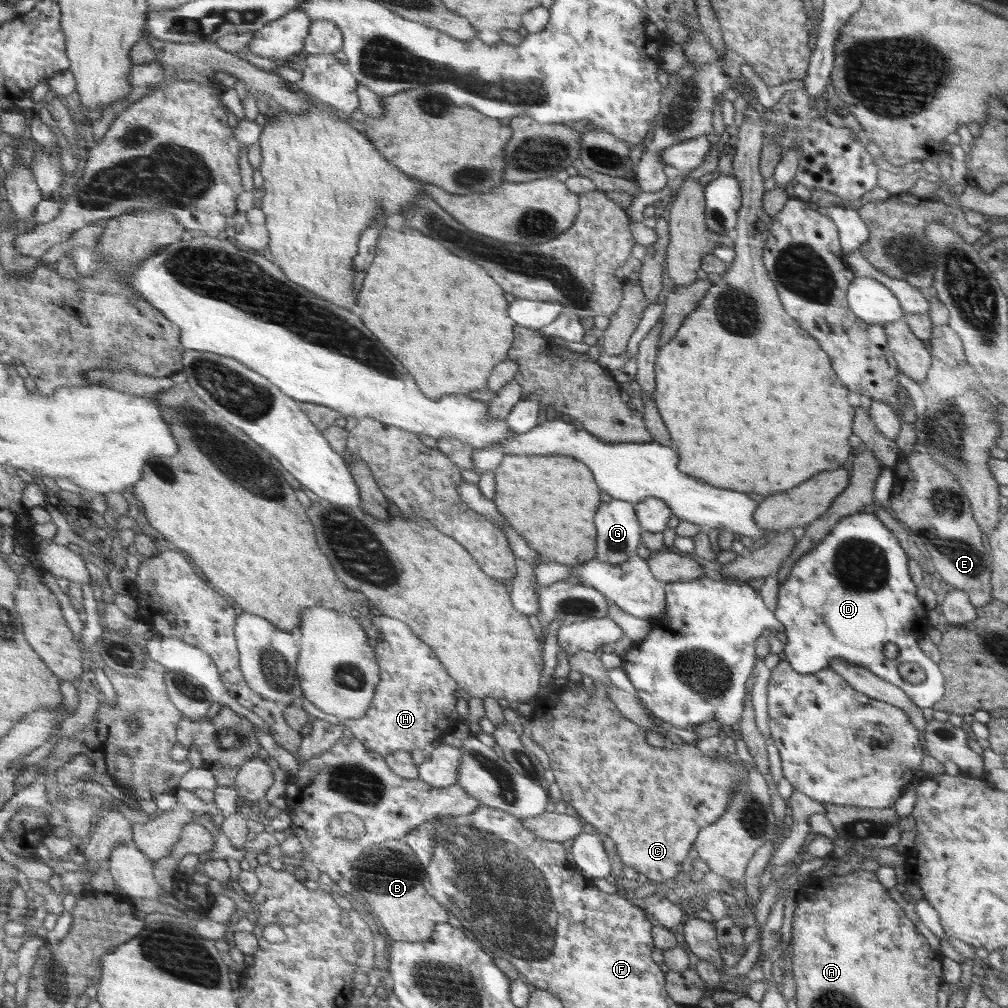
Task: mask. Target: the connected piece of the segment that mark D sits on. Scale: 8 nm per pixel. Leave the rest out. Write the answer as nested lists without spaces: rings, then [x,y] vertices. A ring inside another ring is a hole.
[[[863,511],[839,520],[832,534],[820,543],[814,551],[808,552],[791,568],[788,578],[778,591],[777,608],[774,610],[780,619],[788,642],[784,645],[784,658],[796,672],[810,674],[822,671],[836,659],[863,666],[879,678],[902,689],[908,698],[920,709],[934,707],[946,694],[946,681],[942,670],[938,670],[920,646],[920,632],[929,624],[926,606],[916,596],[916,586],[908,572],[908,556],[896,536],[882,524],[874,513]],[[886,642],[894,642],[899,648],[896,658],[884,662],[882,648]],[[916,662],[925,672],[926,682],[908,684],[900,676],[900,664]]]

